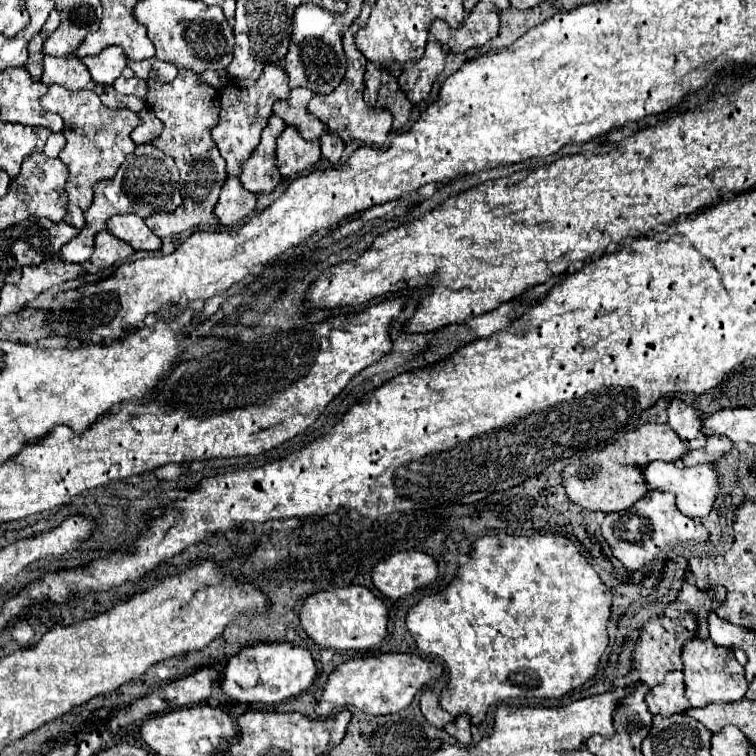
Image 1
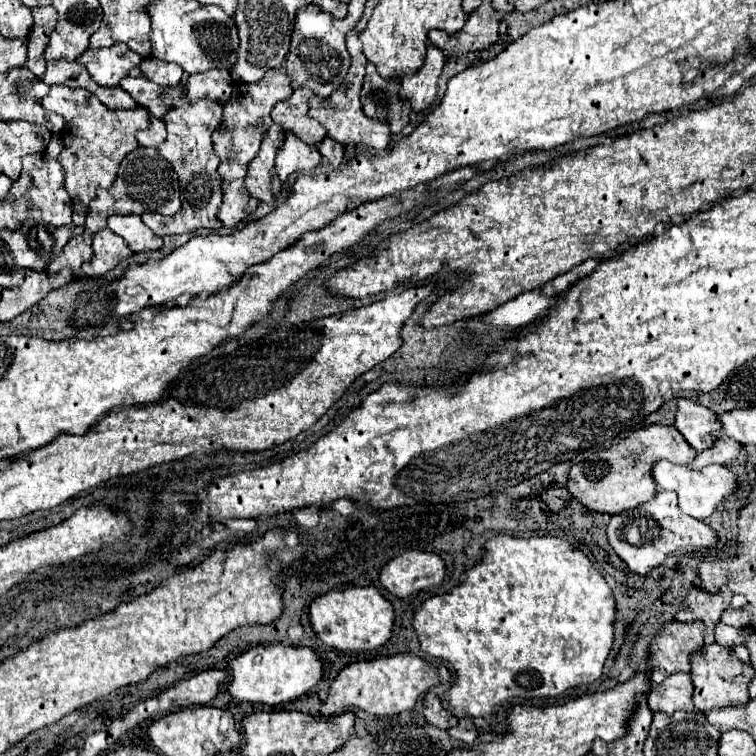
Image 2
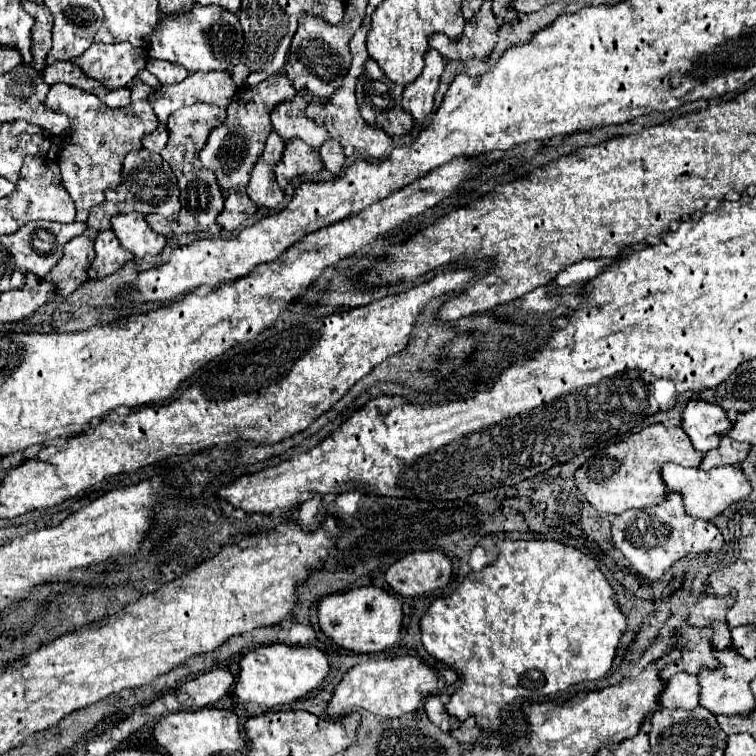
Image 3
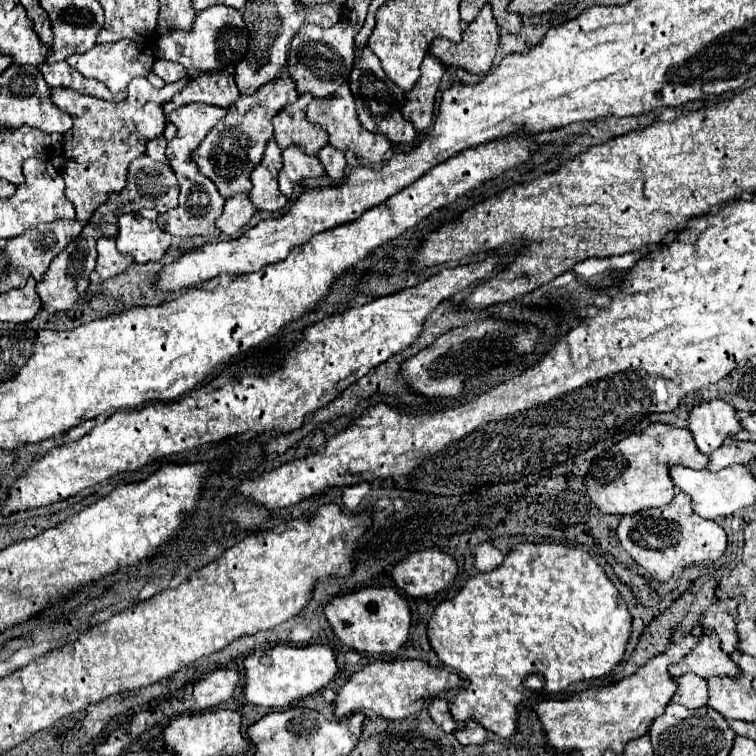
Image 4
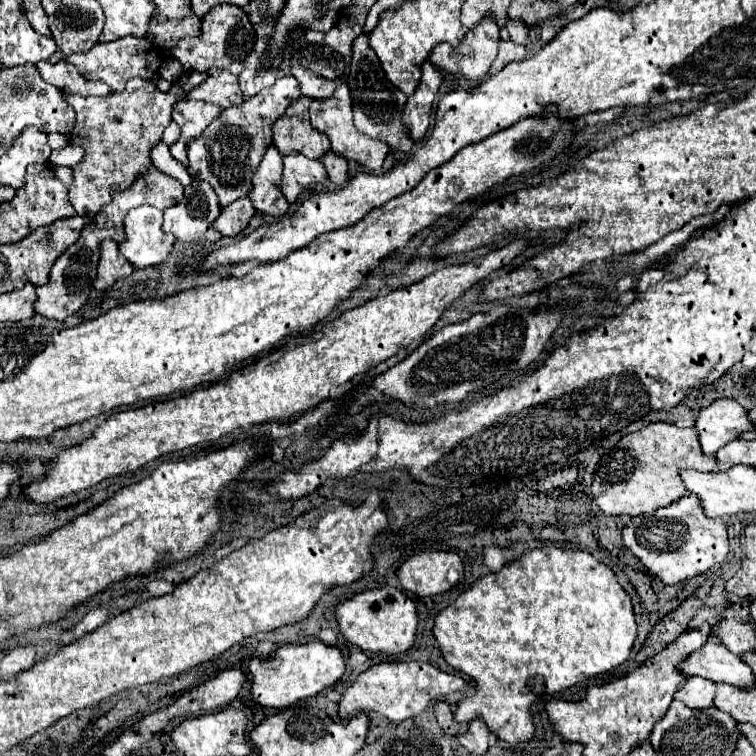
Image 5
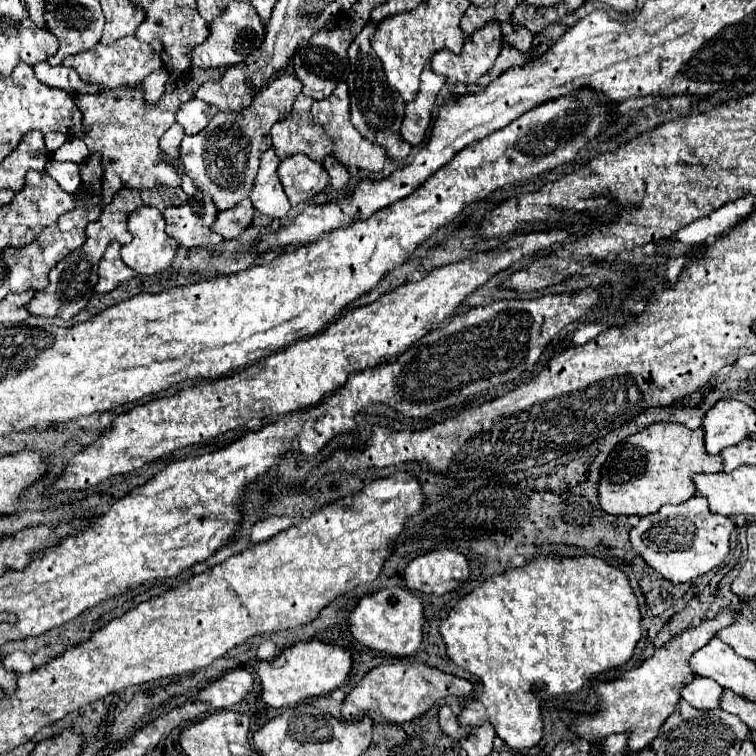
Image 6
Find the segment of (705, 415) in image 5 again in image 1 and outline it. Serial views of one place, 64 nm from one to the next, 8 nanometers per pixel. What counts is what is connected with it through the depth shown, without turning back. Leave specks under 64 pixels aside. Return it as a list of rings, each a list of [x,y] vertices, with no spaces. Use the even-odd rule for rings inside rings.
[[[672,398],[666,412],[668,412],[668,426],[678,434],[678,438],[686,444],[688,450],[696,450],[706,444],[700,412],[696,408]]]

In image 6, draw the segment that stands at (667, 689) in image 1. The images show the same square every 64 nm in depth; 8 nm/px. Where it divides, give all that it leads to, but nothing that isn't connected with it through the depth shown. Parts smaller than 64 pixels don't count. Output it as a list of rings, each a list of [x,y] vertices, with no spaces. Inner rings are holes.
[[[698,676],[690,684],[686,684],[686,688],[684,688],[684,692],[680,696],[692,708],[698,708],[698,710],[714,710],[714,708],[720,706],[718,704],[720,702],[720,694],[722,694],[720,684],[716,684],[714,680],[708,680],[708,678],[700,678]]]

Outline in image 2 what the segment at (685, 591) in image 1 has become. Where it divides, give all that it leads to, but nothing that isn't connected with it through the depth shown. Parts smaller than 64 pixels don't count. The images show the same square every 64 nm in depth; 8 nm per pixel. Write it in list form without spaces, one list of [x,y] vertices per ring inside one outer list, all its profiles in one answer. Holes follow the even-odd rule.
[[[692,588],[684,600],[684,606],[676,612],[676,620],[680,622],[692,622],[702,620],[706,626],[704,640],[706,644],[714,642],[714,622],[720,620],[720,614],[724,612],[726,602],[720,594],[708,594],[700,588]]]

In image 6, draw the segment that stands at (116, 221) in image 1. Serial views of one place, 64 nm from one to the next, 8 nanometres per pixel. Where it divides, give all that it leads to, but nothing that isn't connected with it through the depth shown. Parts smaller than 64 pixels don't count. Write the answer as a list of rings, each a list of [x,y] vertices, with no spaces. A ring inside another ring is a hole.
[[[136,208],[136,212],[132,212],[132,216],[128,218],[128,230],[132,232],[132,242],[122,246],[122,260],[140,276],[154,276],[166,270],[176,256],[176,248],[178,248],[176,238],[168,236],[164,232],[164,226],[166,222],[158,208]]]

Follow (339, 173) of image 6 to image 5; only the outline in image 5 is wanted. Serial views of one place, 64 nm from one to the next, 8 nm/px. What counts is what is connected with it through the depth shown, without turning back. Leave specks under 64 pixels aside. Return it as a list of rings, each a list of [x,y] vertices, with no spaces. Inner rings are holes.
[[[328,150],[324,156],[322,156],[322,162],[326,166],[326,172],[328,172],[328,178],[336,184],[336,186],[344,186],[348,182],[348,164],[346,160],[340,156],[336,156],[332,150]]]

